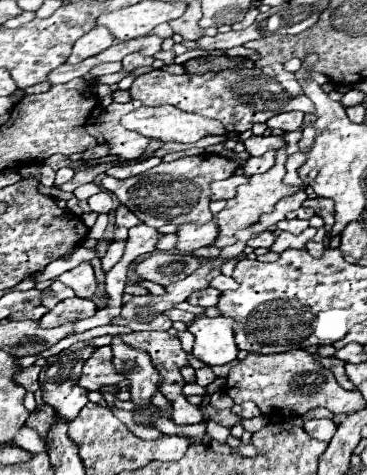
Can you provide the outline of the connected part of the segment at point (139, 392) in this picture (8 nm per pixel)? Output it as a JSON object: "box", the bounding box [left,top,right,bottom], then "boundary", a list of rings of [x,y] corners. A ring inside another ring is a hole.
{"box":[111,337,161,425],"boundary":[[[113,337],[111,349],[113,349],[111,361],[113,361],[115,369],[129,381],[131,401],[135,405],[139,405],[137,413],[143,415],[141,423],[149,425],[151,411],[143,409],[143,405],[147,405],[151,401],[151,395],[159,389],[161,377],[155,371],[155,367],[151,365],[151,359],[147,357],[147,353],[143,353],[143,349],[135,349],[135,347],[123,343],[121,337]]]}

